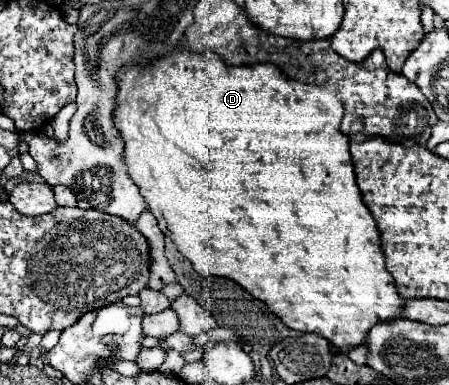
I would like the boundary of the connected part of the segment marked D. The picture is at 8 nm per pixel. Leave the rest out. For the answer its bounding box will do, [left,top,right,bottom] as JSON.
[113,45,405,353]

